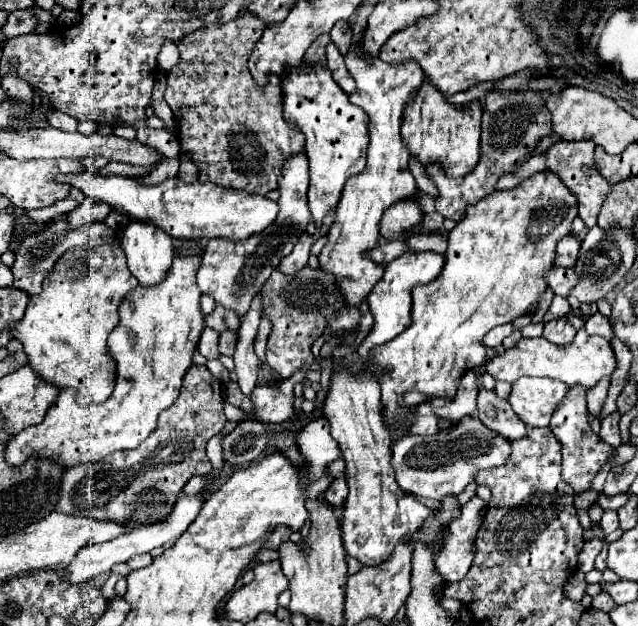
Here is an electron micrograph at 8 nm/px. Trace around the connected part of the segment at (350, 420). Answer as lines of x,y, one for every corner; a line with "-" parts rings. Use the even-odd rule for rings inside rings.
337,369
323,407
323,415
331,423
331,435
339,443
347,463
349,495
341,521
343,545
347,553
363,565
385,561
399,539
417,533
417,527
435,513
435,509
427,507
417,497
403,493
395,481
395,471
391,467
391,437
383,423
379,397
381,389
369,373
353,375

